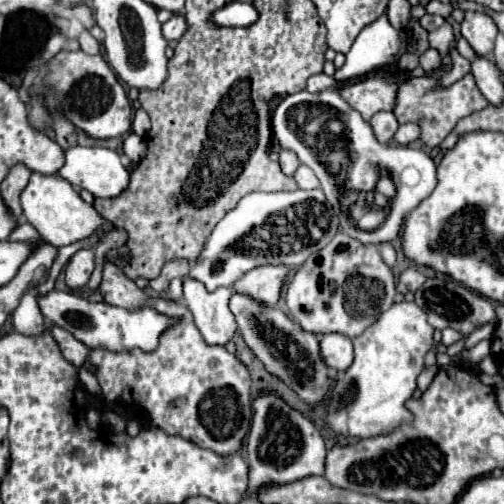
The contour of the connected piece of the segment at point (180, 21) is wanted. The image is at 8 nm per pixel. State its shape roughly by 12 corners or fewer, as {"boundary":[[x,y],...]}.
{"boundary":[[173,15],[163,23],[167,41],[179,39],[187,29],[185,15]]}

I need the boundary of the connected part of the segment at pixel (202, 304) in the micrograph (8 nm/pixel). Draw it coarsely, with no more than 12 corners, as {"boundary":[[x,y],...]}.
{"boundary":[[185,279],[183,301],[205,343],[227,345],[237,331],[233,291],[209,293]]}

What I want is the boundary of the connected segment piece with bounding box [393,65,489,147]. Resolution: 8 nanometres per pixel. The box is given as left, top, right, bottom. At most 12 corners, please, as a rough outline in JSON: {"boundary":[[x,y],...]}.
{"boundary":[[443,65],[399,83],[395,117],[437,147],[489,101],[475,77],[439,87]]}

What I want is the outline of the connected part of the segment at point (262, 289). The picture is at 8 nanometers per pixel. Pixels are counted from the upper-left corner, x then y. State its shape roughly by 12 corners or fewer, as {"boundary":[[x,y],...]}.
{"boundary":[[261,265],[235,281],[233,289],[263,305],[279,299],[287,267]]}

